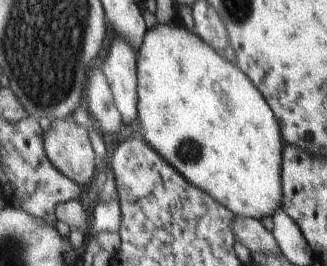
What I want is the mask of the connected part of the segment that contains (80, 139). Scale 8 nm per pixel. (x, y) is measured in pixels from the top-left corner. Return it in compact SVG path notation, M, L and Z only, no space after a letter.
M71 117L52 120L49 129L43 131L43 149L53 167L79 186L90 183L97 174L95 150L93 150L87 128L77 124Z

